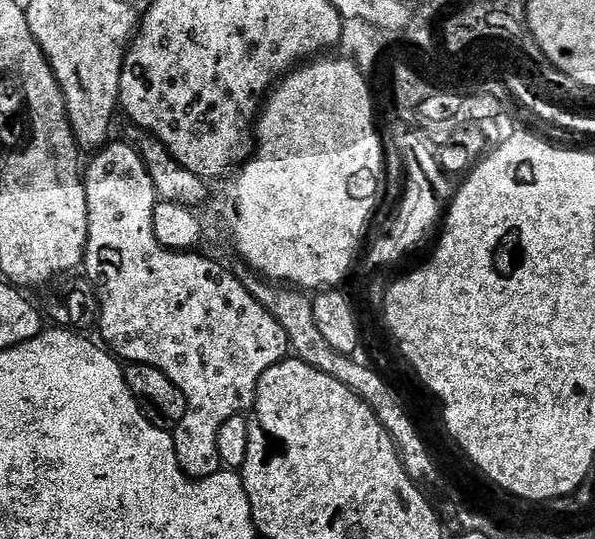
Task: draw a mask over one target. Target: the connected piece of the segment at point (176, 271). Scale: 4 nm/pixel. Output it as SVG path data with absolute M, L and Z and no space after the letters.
M116 142L109 143L103 152L91 157L89 159L91 160L90 166L88 162L88 169L84 174L87 195L95 196L94 194L98 194L98 202L96 198L97 213L98 210L102 214L108 213L104 216L98 217L97 215L95 217L92 226L91 241L84 259L85 277L90 282L97 284L99 291L102 293L102 297L99 299L98 331L100 330L103 338L106 340L107 343L105 342L105 345L119 359L126 360L126 357L131 354L132 357L130 358L135 363L148 365L162 371L169 378L170 382L183 392L188 408L185 416L173 429L174 450L177 452L178 465L185 471L187 477L201 480L207 478L208 475L217 474L221 469L222 461L218 450L219 428L228 419L239 417L253 407L257 398L259 380L268 368L283 361L287 357L290 350L289 339L284 327L277 322L270 310L259 303L257 298L235 277L231 269L226 268L225 270L220 263L213 262L210 258L201 258L198 252L175 252L173 250L167 250L166 247L158 243L158 238L155 236L154 210L160 201L160 197L156 191L155 184L153 184L152 176L149 173L149 166L146 165L145 159L137 147L132 148L128 144Z

